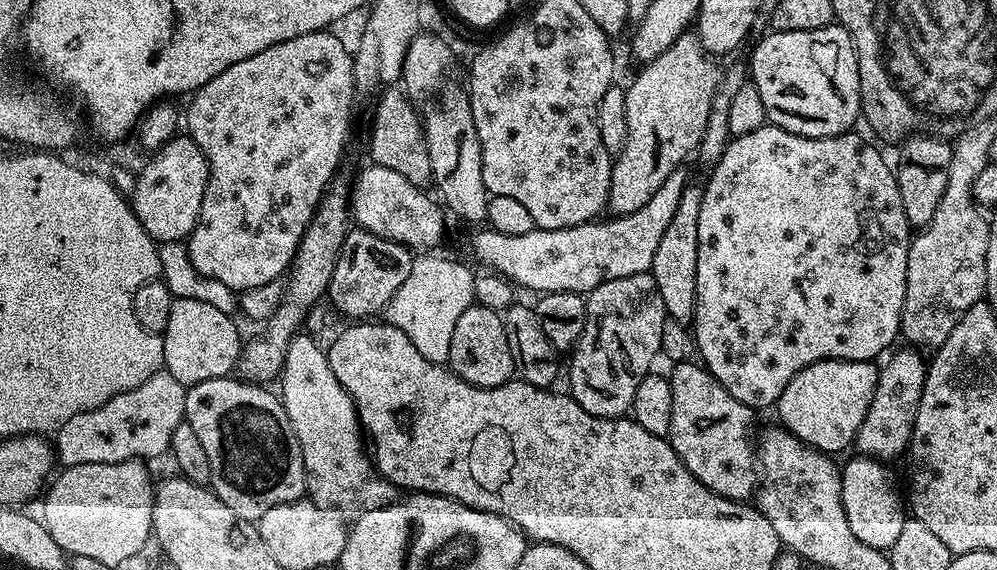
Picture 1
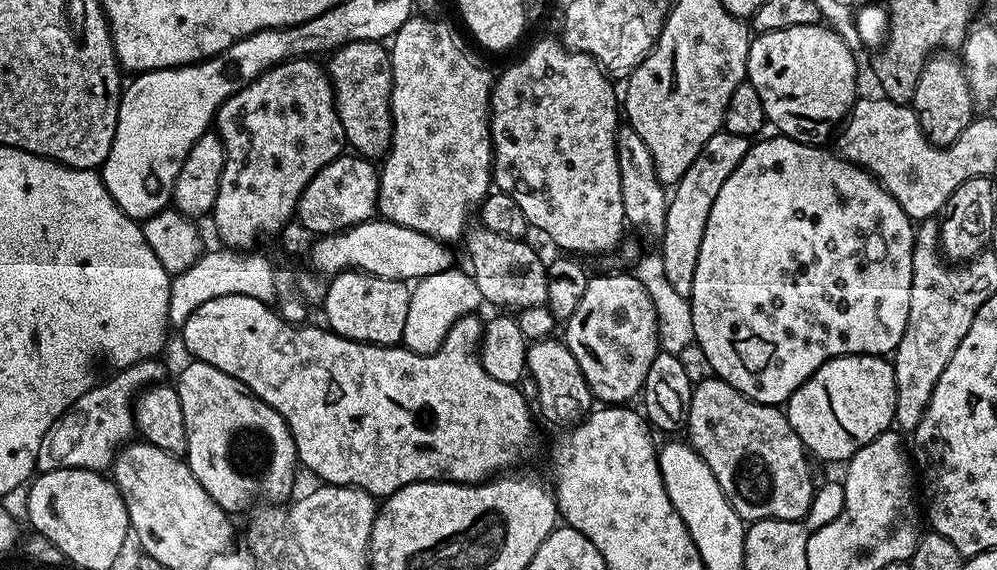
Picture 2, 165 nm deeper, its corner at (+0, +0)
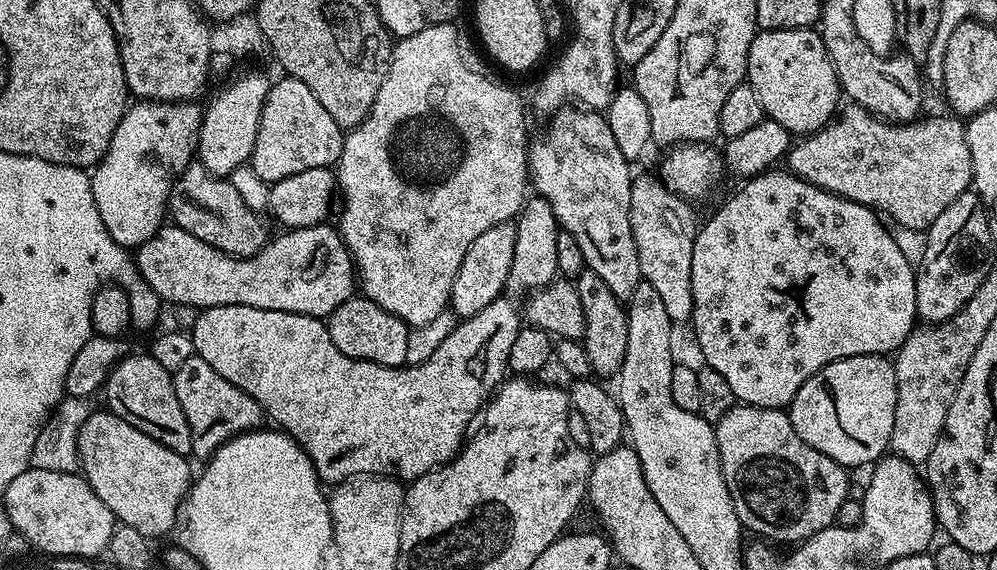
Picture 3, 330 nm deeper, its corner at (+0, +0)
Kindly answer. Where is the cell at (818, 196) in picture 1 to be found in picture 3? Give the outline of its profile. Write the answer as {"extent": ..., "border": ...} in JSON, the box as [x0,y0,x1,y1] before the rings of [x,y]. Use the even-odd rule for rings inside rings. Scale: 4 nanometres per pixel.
{"extent":[690,170,918,410],"border":[[[780,170],[761,172],[758,176],[745,179],[741,183],[744,185],[705,224],[703,221],[702,227],[697,231],[692,259],[694,310],[690,327],[696,331],[696,344],[704,355],[703,363],[718,370],[718,374],[726,378],[726,383],[739,403],[784,410],[791,405],[800,387],[830,362],[851,356],[883,356],[895,353],[904,339],[911,334],[918,317],[914,264],[913,261],[908,261],[908,256],[900,249],[899,242],[888,233],[889,225],[865,204],[822,190],[787,170],[776,171]]]}

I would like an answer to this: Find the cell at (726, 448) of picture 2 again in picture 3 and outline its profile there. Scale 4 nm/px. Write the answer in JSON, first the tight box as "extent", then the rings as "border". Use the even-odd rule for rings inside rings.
{"extent":[714,403,850,542],"border":[[[737,403],[736,407],[729,410],[722,419],[715,421],[714,427],[722,474],[726,478],[726,486],[730,490],[734,510],[741,525],[749,533],[757,532],[760,535],[757,537],[767,538],[769,541],[803,542],[836,524],[838,506],[842,506],[842,502],[850,496],[849,469],[826,458],[826,454],[814,450],[814,446],[802,442],[802,438],[798,438],[790,422],[787,411]]]}

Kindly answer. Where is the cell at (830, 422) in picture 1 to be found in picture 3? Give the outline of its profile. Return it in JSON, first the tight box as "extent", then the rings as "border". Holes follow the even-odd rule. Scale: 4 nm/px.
{"extent":[787,355,896,470],"border":[[[887,355],[851,356],[835,360],[806,381],[787,409],[790,422],[814,450],[855,470],[859,464],[875,465],[889,451],[894,430],[896,369]]]}

